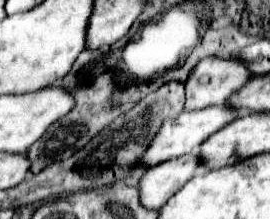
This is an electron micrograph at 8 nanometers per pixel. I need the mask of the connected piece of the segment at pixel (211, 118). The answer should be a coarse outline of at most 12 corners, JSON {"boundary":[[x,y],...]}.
{"boundary":[[228,106],[184,110],[162,122],[138,166],[198,152],[238,112]]}

